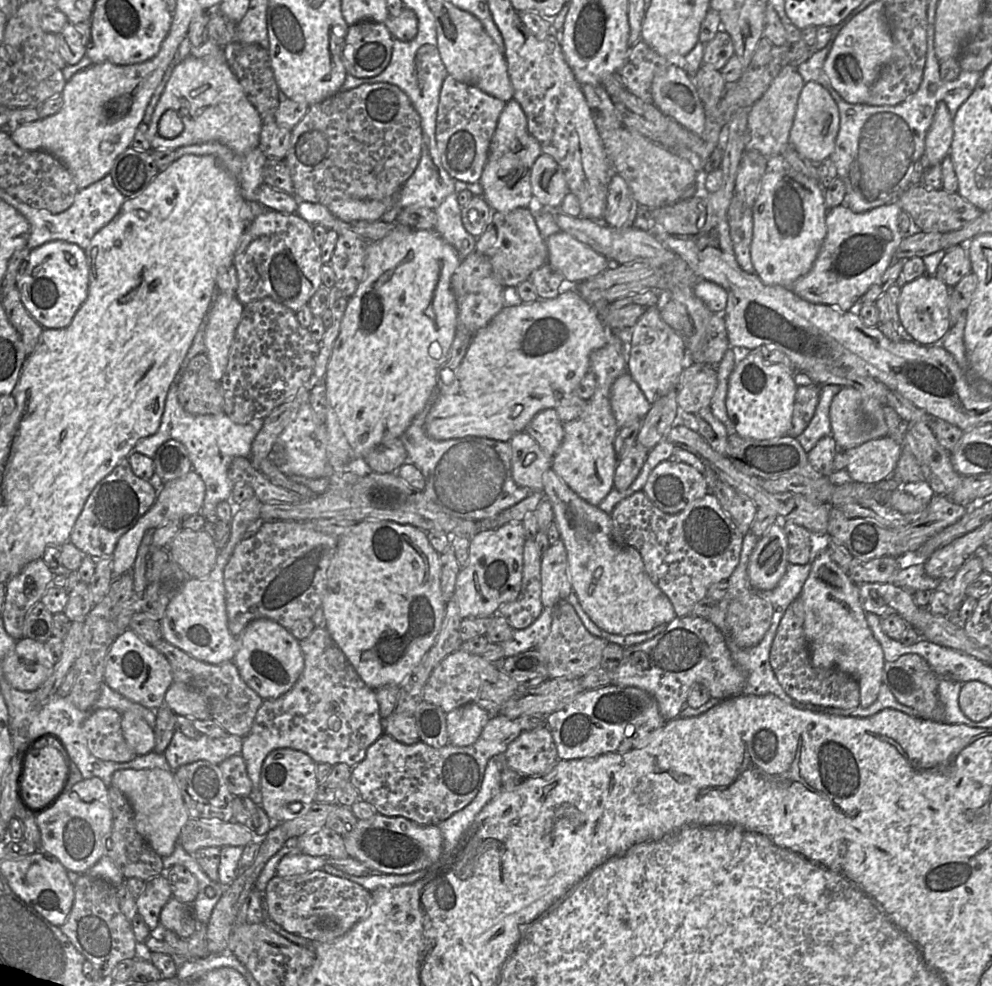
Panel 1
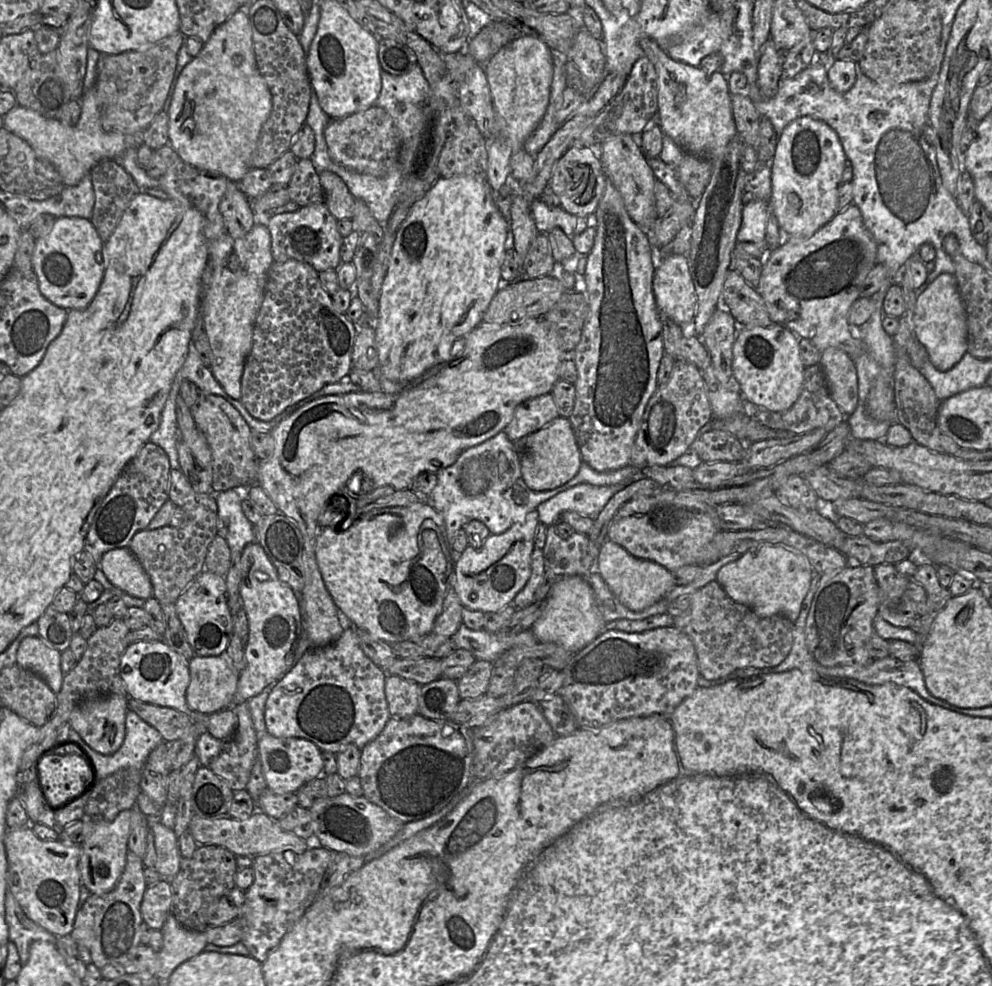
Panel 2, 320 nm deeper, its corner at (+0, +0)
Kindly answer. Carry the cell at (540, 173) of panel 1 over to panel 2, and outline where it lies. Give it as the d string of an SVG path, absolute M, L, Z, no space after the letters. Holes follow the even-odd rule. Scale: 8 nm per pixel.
M583 145L570 146L554 165L549 184L557 203L570 214L592 216L605 189L605 172L597 152Z

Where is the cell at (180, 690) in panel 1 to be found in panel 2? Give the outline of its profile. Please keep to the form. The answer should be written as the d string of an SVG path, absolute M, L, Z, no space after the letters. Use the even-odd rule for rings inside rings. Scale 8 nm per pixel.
M226 652L219 656L195 656L189 661L189 670L186 701L190 709L213 714L231 705L240 673Z

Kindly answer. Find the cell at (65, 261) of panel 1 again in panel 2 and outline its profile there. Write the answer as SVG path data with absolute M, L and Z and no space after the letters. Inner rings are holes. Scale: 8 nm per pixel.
M78 216L58 217L52 230L37 239L32 268L37 275L40 292L51 303L66 310L84 309L94 299L105 275L104 241L90 219Z

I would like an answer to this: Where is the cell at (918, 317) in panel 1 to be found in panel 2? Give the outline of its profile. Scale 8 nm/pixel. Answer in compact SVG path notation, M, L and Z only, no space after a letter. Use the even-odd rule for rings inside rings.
M942 273L937 276L916 300L912 314L913 334L927 350L933 365L947 371L968 352L968 325L965 306L959 293L956 277Z

